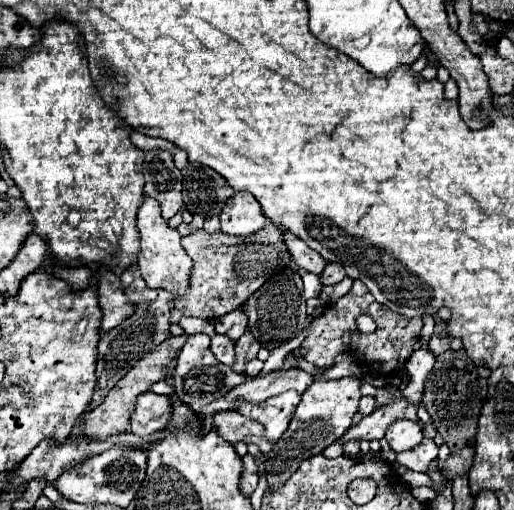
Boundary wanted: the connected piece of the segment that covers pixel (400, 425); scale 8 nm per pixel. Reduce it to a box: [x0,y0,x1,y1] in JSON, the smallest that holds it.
[386,420,422,452]

